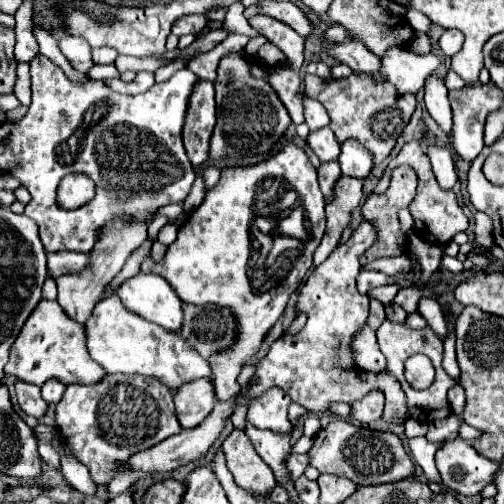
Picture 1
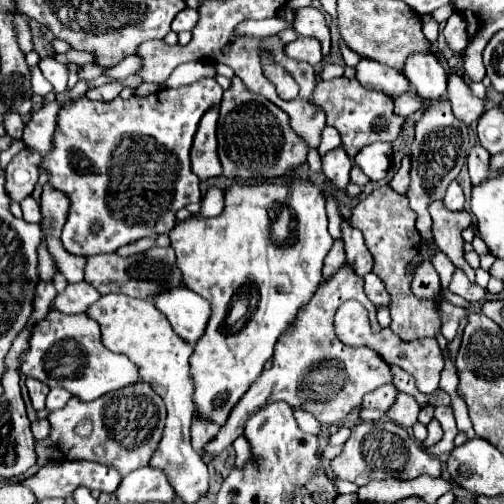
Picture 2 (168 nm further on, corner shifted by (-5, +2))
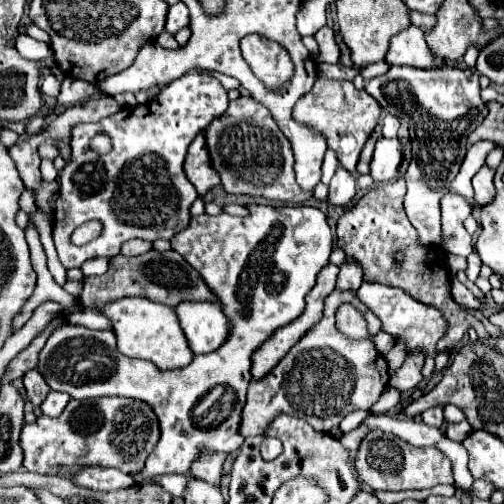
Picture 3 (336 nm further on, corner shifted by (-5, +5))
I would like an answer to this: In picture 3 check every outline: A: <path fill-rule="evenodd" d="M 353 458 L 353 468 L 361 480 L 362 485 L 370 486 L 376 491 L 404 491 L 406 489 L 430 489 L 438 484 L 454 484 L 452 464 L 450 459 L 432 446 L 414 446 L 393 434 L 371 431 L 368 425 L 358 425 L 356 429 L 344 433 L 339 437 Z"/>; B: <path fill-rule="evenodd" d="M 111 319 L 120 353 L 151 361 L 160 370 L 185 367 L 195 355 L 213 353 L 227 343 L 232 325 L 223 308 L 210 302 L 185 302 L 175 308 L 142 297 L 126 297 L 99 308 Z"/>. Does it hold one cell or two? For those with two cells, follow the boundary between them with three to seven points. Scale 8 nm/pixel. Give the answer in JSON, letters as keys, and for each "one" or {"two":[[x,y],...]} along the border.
{"A":{"two":[[371,431],[360,442],[353,457]]},"B":{"two":[[175,308],[180,328],[189,348],[195,354]]}}

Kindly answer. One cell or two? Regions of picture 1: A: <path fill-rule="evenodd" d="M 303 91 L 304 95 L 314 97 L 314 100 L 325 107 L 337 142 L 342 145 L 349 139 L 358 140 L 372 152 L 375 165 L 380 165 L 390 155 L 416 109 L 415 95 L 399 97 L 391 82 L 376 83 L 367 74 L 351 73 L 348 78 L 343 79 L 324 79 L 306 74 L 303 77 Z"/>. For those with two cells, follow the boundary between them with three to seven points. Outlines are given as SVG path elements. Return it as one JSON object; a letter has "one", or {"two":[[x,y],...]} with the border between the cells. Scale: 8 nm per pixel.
{"A":"one"}

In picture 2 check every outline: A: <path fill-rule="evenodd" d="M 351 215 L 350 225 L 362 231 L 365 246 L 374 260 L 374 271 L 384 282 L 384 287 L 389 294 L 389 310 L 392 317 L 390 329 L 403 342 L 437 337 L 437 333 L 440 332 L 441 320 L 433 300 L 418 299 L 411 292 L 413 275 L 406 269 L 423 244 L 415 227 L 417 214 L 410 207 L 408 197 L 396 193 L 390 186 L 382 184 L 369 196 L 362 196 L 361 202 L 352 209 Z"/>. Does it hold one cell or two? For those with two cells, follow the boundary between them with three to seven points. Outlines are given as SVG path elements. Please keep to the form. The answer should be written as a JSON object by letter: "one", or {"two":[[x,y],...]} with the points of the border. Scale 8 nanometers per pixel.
{"A":"one"}

